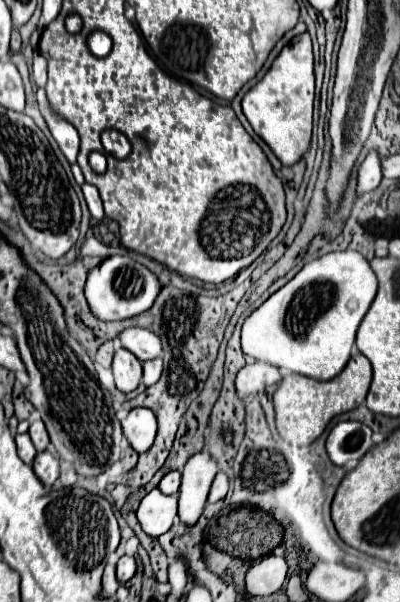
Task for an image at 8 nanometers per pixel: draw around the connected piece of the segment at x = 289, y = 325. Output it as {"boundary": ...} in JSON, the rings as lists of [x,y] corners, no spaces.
{"boundary":[[[342,250],[324,254],[308,262],[286,286],[246,316],[242,324],[242,352],[254,360],[270,362],[284,372],[332,380],[350,358],[356,330],[376,290],[376,274],[360,252]]]}

